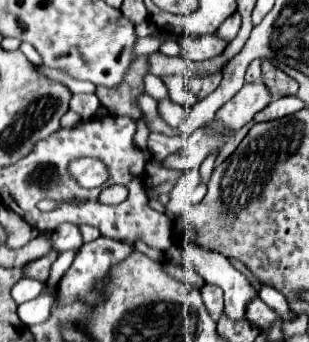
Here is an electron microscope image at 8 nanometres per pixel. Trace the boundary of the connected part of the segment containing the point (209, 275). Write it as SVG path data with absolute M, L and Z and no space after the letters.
M192 244L186 246L182 254L208 284L216 284L224 290L226 316L232 322L246 320L246 308L258 296L250 280L236 270L226 256L220 256L208 248Z

